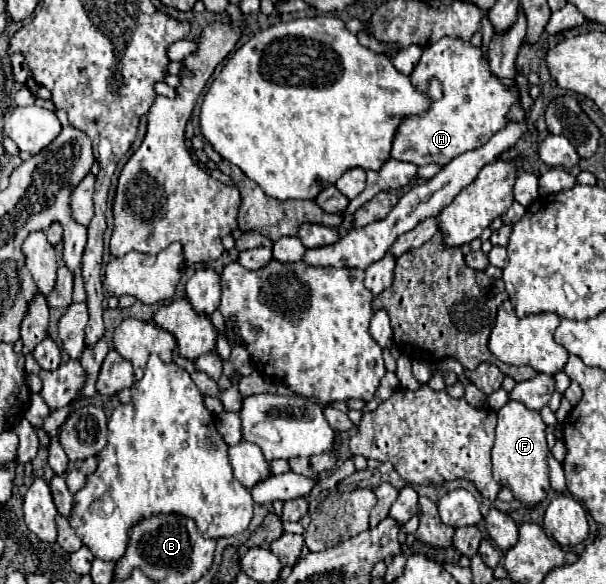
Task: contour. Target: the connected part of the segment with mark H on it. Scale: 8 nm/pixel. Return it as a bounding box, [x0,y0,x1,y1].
[392,37,518,167]

